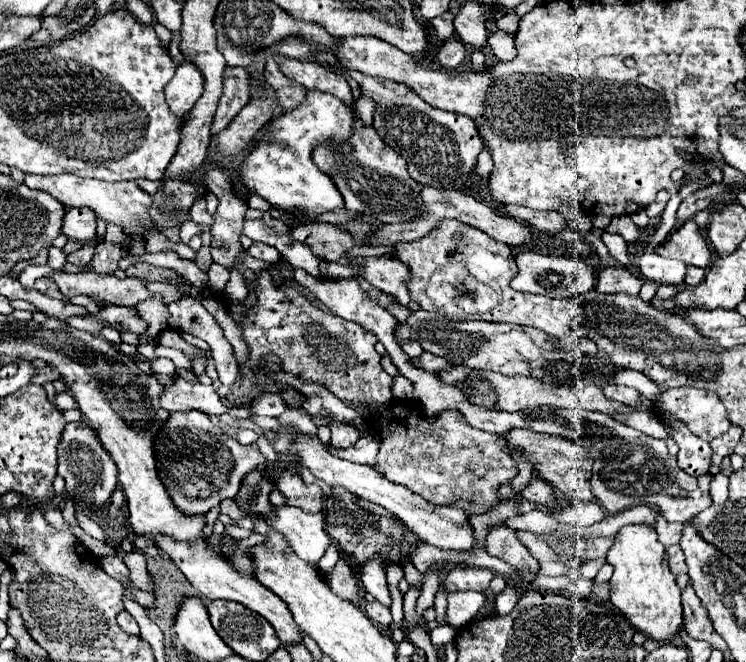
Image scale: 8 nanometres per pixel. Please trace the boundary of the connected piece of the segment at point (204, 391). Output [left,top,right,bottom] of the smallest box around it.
[162,378,250,418]

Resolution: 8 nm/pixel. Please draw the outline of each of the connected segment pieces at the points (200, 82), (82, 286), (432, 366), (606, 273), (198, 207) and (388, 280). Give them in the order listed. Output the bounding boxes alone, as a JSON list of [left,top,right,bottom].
[[166,56,204,118],[46,270,150,306],[410,352,450,372],[596,266,644,296],[188,196,212,224],[354,256,412,306]]

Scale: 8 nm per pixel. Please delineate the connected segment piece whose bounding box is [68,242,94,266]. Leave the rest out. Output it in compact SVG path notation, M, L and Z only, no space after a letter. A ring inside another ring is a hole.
M92 242L92 244L84 244L80 250L76 250L76 252L68 254L68 260L80 266L80 262L88 262L88 260L90 260L92 252L94 252L94 242Z

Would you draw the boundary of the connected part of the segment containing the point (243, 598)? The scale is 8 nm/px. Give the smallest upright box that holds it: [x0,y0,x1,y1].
[156,536,302,646]

